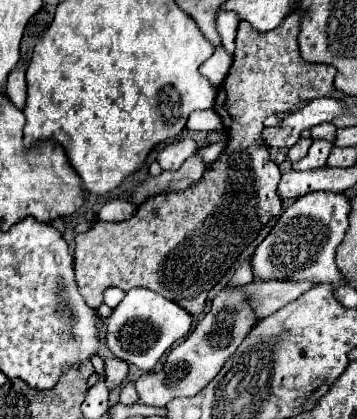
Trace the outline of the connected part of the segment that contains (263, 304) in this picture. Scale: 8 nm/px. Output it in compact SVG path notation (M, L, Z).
M271 280L271 282L251 282L245 286L245 292L251 294L251 306L259 318L265 318L285 304L297 300L301 294L317 286L315 280Z

